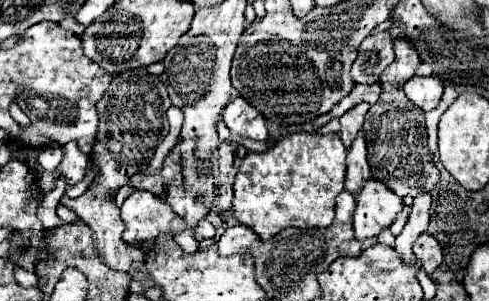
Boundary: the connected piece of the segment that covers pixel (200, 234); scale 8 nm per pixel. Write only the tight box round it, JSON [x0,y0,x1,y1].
[195,218,215,240]

